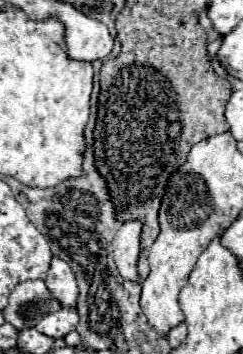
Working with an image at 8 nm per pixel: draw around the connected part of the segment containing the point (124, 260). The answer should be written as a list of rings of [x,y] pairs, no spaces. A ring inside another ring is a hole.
[[[141,220],[125,222],[113,238],[113,256],[115,256],[117,268],[119,268],[123,278],[129,278],[135,282],[139,282],[139,278],[137,278],[137,256],[139,256],[141,230],[143,230]]]

